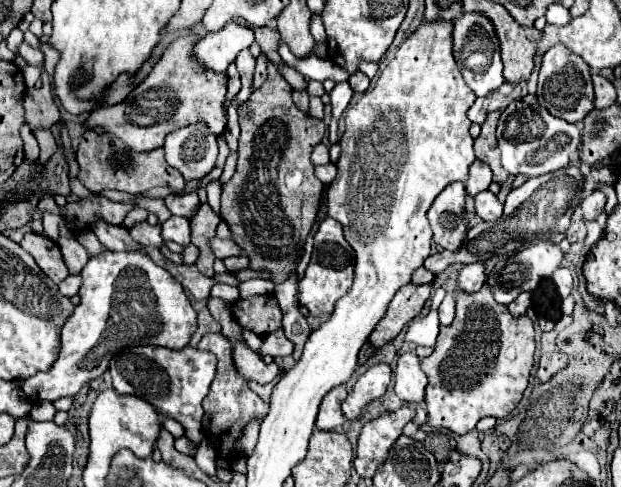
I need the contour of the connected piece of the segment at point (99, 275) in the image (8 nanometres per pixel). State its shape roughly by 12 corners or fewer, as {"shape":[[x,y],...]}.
{"shape":[[145,251],[89,259],[31,399],[77,395],[135,345],[183,349],[185,289]]}

